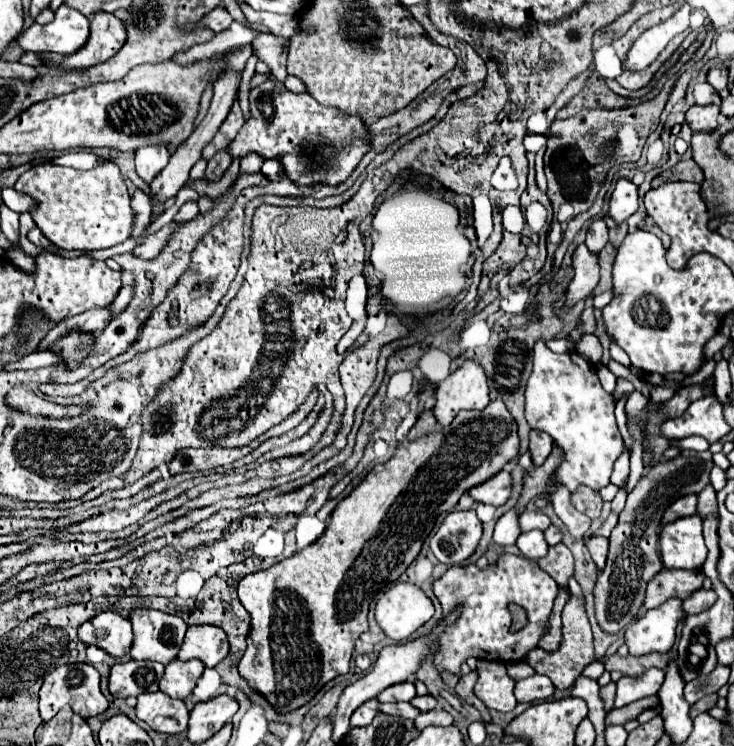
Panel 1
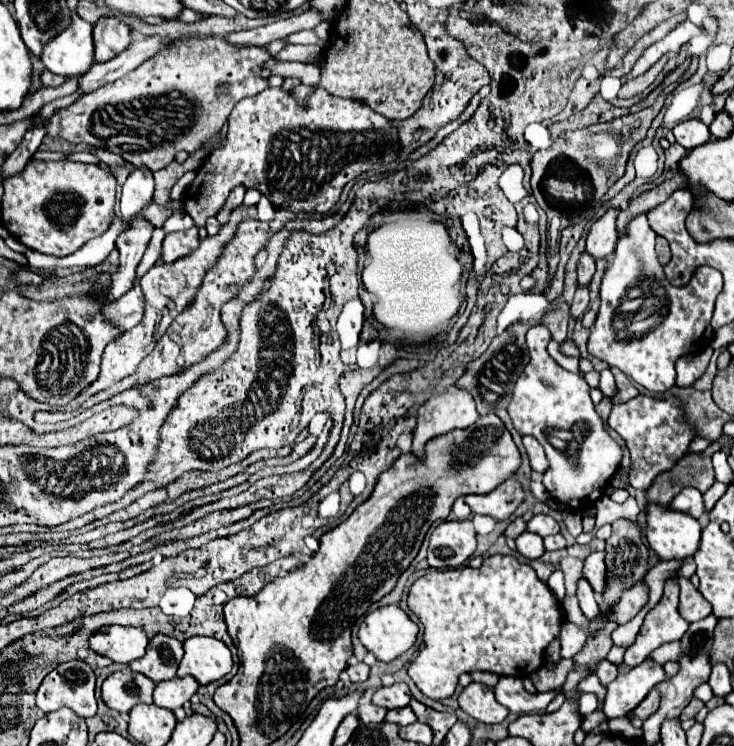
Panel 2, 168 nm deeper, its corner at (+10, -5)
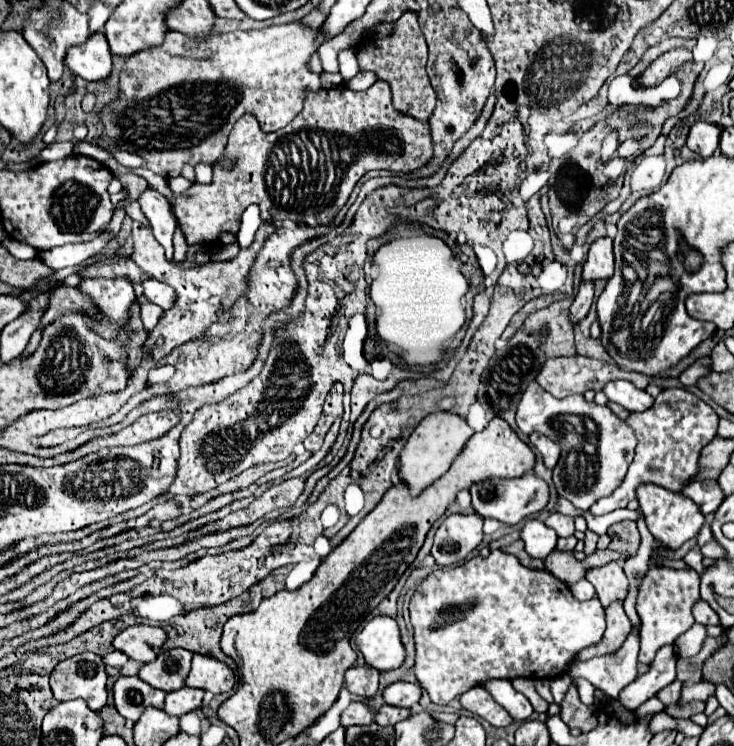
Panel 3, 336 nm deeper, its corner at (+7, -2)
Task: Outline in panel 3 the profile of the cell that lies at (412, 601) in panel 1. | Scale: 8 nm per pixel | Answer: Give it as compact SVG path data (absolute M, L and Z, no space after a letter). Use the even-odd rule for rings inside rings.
M377 615L373 617L355 639L367 665L389 671L403 663L405 647L401 643L401 631L395 617Z

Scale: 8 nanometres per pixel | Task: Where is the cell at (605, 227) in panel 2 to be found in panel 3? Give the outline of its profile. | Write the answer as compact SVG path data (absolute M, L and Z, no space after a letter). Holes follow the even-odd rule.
M599 237L591 243L587 261L583 265L583 279L609 279L613 275L613 239L611 237Z

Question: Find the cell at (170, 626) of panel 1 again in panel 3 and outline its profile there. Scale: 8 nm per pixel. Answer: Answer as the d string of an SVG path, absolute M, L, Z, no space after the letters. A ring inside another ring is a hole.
M187 649L161 651L153 661L139 669L139 677L165 693L181 689L191 669L191 653Z

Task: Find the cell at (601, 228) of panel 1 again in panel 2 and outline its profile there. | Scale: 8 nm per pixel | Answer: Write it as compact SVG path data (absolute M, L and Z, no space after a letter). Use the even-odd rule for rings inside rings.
M584 252L578 262L578 286L588 286L594 276L594 270L596 270L594 260L590 260L590 256L586 256L586 252Z

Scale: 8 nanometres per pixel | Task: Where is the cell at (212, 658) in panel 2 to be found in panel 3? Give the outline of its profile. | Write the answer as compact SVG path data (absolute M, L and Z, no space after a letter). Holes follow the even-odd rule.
M193 653L193 663L191 663L191 671L187 675L185 685L207 689L211 693L225 693L233 689L235 673L227 663L217 661L215 657Z

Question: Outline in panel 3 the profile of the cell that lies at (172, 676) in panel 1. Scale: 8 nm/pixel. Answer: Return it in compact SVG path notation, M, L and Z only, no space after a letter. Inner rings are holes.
M181 687L181 689L173 691L173 693L167 693L165 713L181 717L183 713L189 713L189 711L201 707L203 693L205 693L203 689L189 689L189 687Z

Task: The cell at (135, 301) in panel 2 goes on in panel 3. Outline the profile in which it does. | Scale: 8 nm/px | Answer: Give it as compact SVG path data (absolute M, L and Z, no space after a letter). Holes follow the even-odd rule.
M145 279L143 281L143 289L145 289L145 295L151 303L159 305L161 309L169 309L173 305L173 297L175 297L175 291L161 283L161 281L155 281L155 279Z

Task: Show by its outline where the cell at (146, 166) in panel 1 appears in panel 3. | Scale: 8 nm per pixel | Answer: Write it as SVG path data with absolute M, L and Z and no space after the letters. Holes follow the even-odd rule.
M147 187L139 195L137 201L141 205L141 211L145 213L145 217L151 223L155 239L165 247L167 260L171 261L173 258L175 261L185 261L187 241L181 231L181 225L177 223L177 219L173 221L171 213L169 213L169 201L151 187ZM175 223L177 223L177 229L175 229ZM173 231L175 231L175 235L173 235ZM173 243L175 243L175 253L173 253Z

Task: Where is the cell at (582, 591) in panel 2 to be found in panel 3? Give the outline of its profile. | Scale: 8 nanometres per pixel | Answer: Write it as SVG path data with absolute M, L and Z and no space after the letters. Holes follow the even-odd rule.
M501 549L491 551L489 557L477 555L463 565L431 571L415 589L409 611L417 649L413 673L437 705L447 705L457 695L463 695L487 679L557 677L565 673L577 651L599 643L605 631L605 613L597 597L577 601L569 587L549 571L527 569L515 555Z

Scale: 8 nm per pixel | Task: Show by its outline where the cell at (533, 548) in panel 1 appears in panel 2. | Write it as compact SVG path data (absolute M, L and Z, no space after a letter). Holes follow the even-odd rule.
M522 532L518 538L516 538L516 546L518 546L518 554L522 554L524 558L528 560L534 560L534 558L540 558L544 554L544 542L542 542L542 536L534 534L534 532Z

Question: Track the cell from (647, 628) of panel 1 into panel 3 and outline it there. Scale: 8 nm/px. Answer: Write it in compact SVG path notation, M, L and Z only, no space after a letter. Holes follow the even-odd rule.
M649 569L645 575L639 597L637 597L637 613L641 617L641 651L639 661L651 663L657 649L663 645L671 645L681 633L685 633L689 627L693 627L693 615L691 607L699 599L699 573L693 569L681 571L681 569Z

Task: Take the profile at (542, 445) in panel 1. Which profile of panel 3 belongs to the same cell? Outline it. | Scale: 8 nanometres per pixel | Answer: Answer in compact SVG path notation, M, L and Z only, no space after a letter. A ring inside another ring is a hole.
M539 433L529 435L529 439L531 439L533 447L543 455L545 465L547 465L549 469L553 469L553 467L555 467L555 463L557 463L557 459L559 459L559 445L557 445L557 443L553 443L549 437L539 435Z

